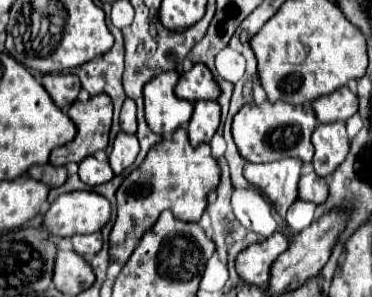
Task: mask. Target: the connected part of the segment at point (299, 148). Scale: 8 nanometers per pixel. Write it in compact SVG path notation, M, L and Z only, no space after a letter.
M264 101L262 105L246 105L236 113L232 123L232 135L240 155L250 163L268 163L284 157L296 157L304 163L310 163L314 155L310 143L314 127L316 127L316 113L310 105L294 107L284 101L278 103Z

